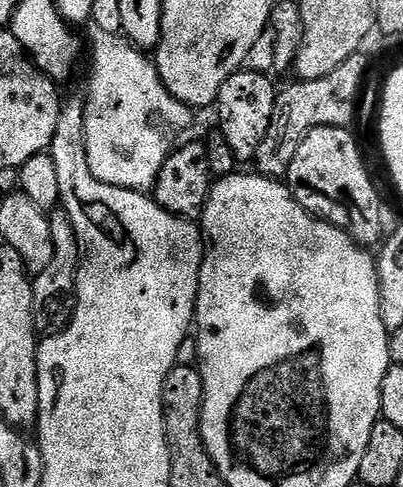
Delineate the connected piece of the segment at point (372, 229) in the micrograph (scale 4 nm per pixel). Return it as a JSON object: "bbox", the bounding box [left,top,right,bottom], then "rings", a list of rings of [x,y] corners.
{"bbox":[287,127,382,247],"rings":[[[319,127],[312,129],[299,143],[289,164],[287,184],[291,195],[310,215],[339,227],[358,245],[373,247],[382,240],[381,201],[365,170],[361,149],[349,129]]]}

